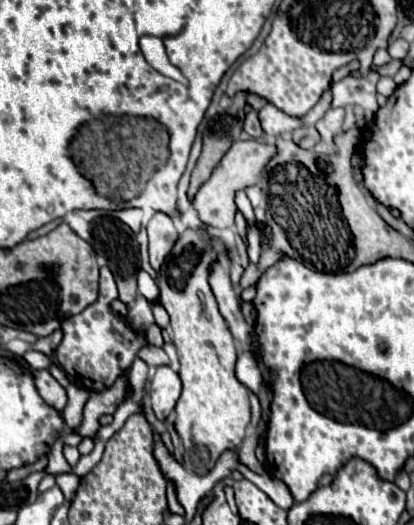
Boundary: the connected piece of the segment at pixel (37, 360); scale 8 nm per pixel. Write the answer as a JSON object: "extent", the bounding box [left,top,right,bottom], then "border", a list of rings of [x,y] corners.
{"extent":[23,350,52,371],"border":[[[30,350],[26,352],[23,358],[26,360],[30,369],[33,371],[47,369],[52,365],[51,360],[47,355],[35,350]]]}

